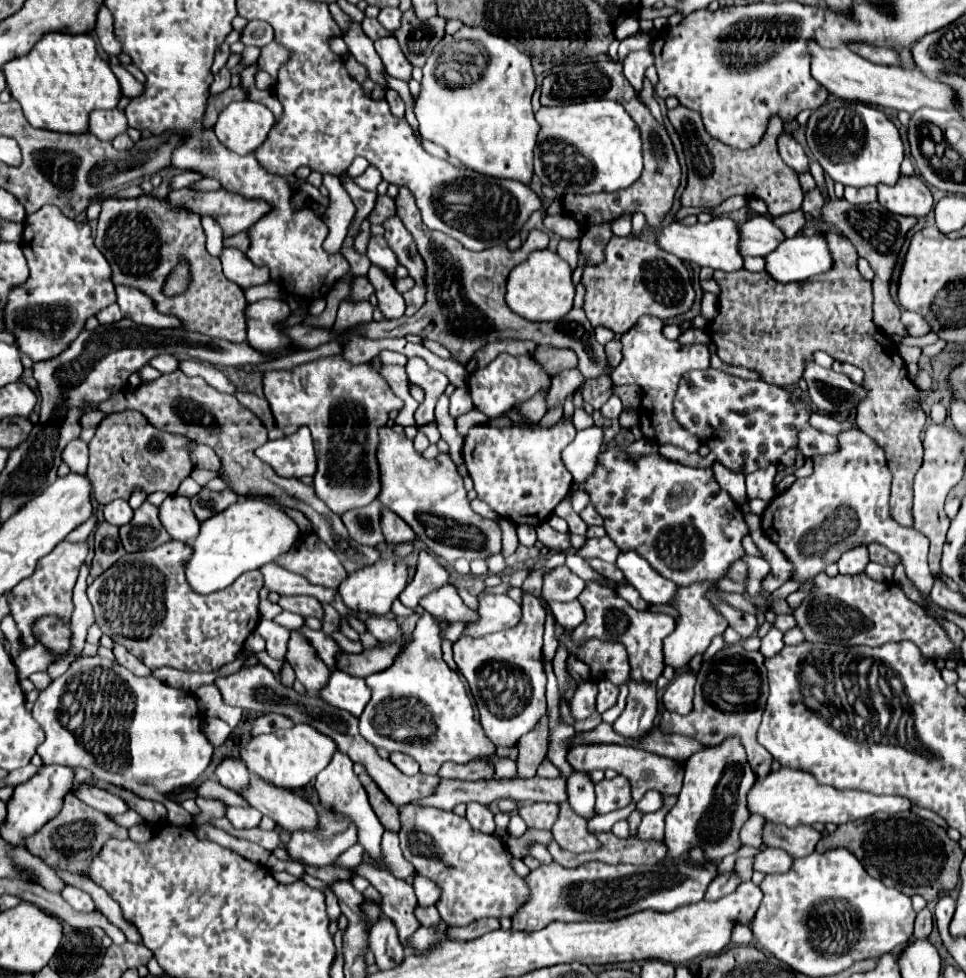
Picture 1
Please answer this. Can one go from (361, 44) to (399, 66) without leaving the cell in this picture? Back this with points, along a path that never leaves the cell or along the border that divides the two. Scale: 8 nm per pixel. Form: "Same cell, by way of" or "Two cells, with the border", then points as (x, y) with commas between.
Two cells, with the border (373, 41), (375, 51), (378, 53), (378, 56), (380, 56), (380, 60), (382, 60), (385, 73)

